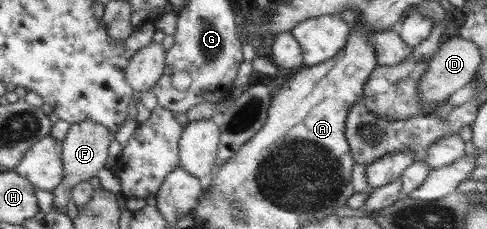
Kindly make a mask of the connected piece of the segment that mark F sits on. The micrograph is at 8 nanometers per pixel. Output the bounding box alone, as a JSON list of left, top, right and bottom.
[52,120,112,212]

